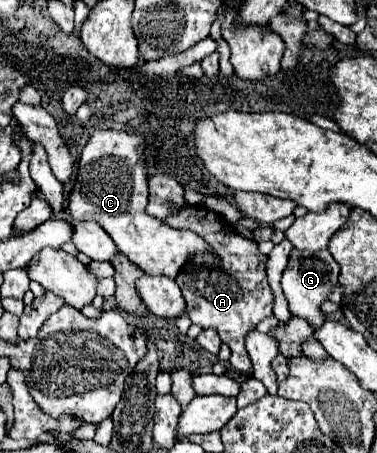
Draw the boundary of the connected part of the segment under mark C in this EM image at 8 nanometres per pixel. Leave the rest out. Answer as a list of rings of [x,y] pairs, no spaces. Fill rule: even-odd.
[[[96,130],[80,156],[80,170],[70,192],[70,214],[76,220],[98,222],[114,240],[118,250],[150,276],[176,278],[194,252],[208,252],[210,246],[190,230],[178,230],[146,214],[148,166],[144,156],[146,136],[140,132]]]

